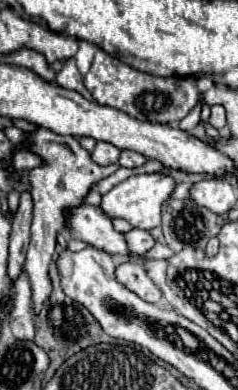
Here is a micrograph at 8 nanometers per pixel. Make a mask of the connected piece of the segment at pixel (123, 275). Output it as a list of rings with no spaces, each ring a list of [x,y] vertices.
[[[122,262],[116,266],[116,280],[120,284],[124,284],[128,290],[132,290],[134,294],[138,294],[142,300],[158,304],[162,300],[162,292],[158,290],[158,286],[148,278],[144,266],[140,262]]]

